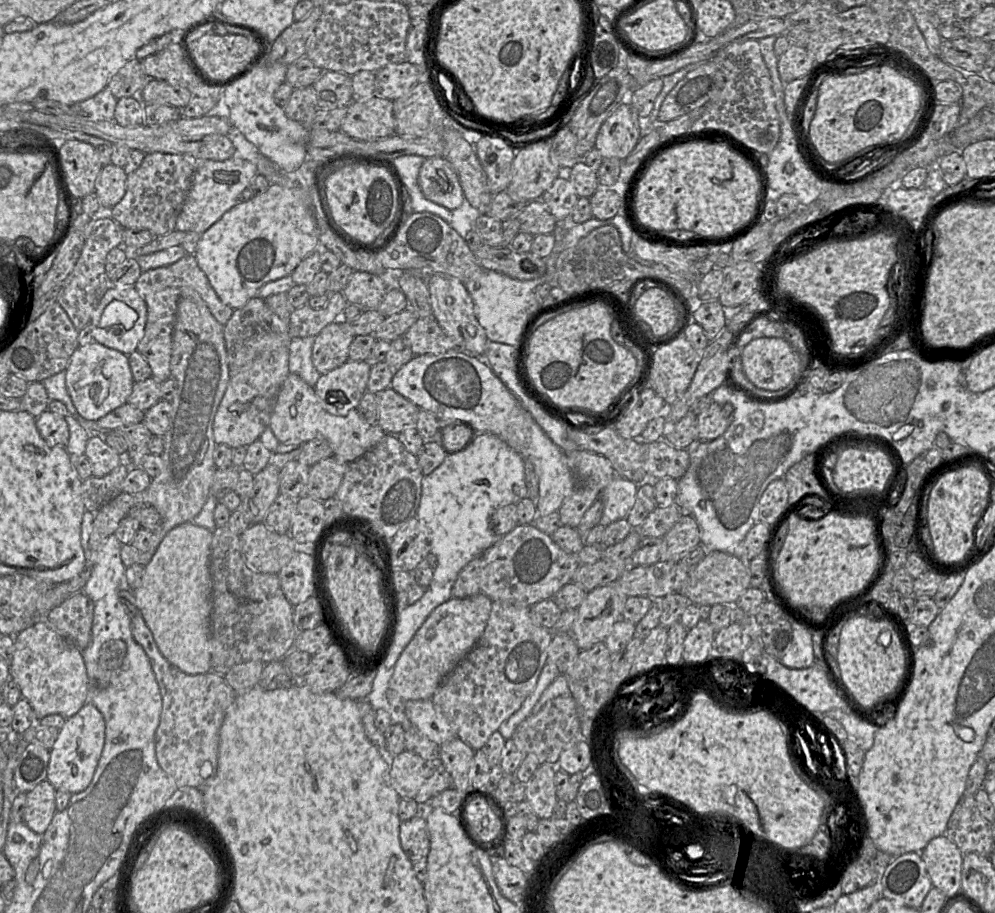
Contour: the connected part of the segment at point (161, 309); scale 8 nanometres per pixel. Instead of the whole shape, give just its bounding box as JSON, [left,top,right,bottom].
[134,254,231,382]

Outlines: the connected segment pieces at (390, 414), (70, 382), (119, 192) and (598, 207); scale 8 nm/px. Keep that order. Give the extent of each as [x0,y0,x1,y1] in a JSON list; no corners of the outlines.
[[375,388,419,435],[64,341,135,422],[95,164,127,208],[589,184,629,220]]

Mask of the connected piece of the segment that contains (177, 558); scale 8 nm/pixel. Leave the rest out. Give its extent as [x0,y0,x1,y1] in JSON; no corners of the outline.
[120,522,213,675]

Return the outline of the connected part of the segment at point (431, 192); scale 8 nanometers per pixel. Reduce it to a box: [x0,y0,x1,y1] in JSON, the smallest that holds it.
[418,157,464,211]

